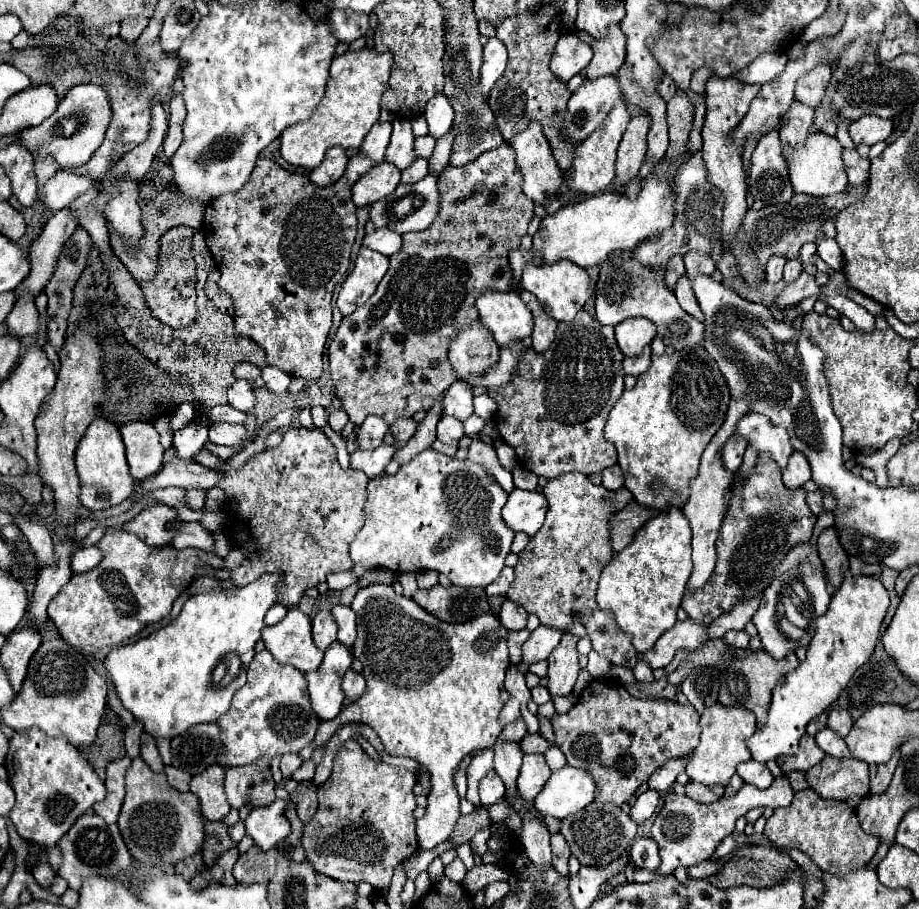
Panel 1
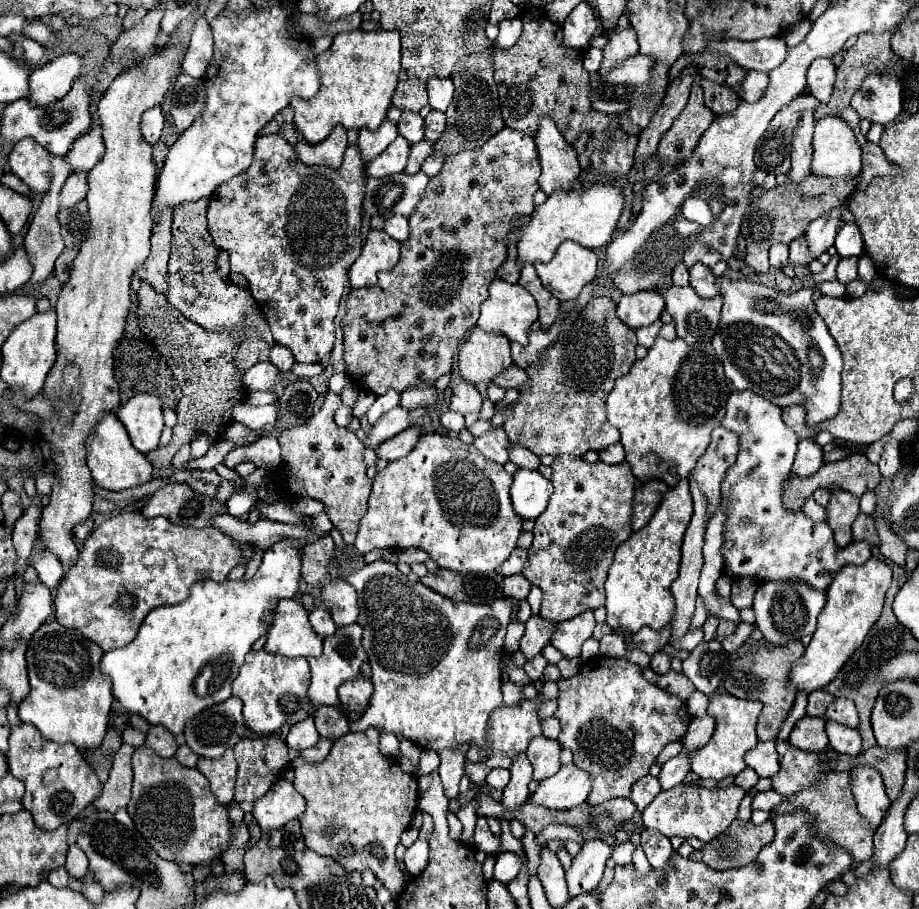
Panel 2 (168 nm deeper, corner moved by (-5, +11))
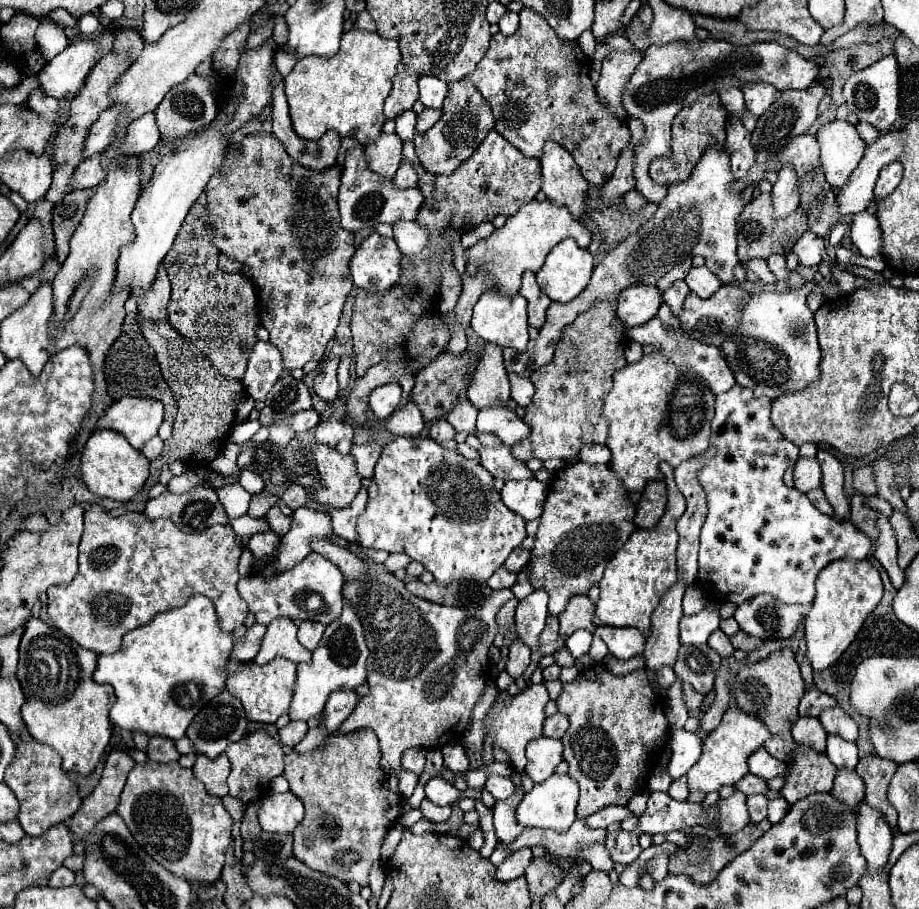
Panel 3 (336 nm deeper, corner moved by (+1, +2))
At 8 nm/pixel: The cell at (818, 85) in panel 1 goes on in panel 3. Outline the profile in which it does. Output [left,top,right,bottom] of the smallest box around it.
[624,37,818,203]

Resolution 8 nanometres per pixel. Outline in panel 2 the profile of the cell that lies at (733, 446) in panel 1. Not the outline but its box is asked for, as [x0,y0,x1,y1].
[690,426,740,516]

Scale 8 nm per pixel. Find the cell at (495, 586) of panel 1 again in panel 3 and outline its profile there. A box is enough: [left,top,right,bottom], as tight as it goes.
[506,547,530,573]

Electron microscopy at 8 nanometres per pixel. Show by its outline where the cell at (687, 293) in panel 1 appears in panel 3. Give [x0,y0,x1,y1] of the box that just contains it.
[686,265,722,299]

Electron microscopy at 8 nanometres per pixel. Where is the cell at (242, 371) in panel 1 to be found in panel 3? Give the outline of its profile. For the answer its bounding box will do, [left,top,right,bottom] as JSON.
[162,193,260,380]

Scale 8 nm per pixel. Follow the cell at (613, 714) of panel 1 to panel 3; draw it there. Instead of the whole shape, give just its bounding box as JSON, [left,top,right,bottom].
[556,663,670,819]

